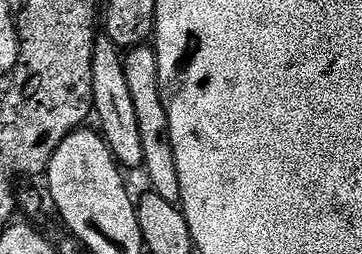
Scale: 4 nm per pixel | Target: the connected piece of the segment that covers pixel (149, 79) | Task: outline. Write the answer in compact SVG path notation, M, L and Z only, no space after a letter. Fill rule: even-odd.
M141 45L131 48L124 61L126 81L130 81L130 93L134 93L134 109L138 109L138 121L142 129L143 170L148 171L148 179L153 192L168 193L178 181L178 165L174 161L174 145L170 141L170 129L166 109L160 96L158 81L158 57L151 46ZM164 167L168 170L168 179L164 176Z

